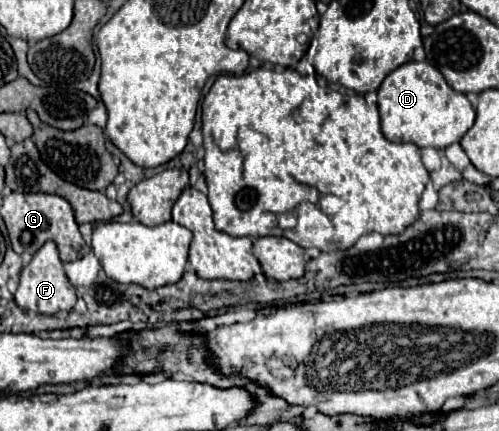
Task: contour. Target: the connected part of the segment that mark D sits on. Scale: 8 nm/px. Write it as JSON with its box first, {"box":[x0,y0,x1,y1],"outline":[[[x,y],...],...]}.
{"box":[378,60,474,148],"outline":[[[410,60],[390,72],[378,88],[378,110],[382,132],[390,142],[412,142],[420,148],[446,148],[472,128],[474,108],[466,94],[454,92],[444,76],[428,62]]]}

